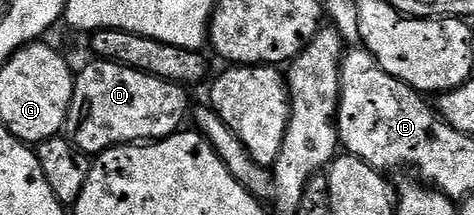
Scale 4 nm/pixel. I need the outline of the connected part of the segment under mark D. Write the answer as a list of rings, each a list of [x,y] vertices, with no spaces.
[[[106,59],[92,62],[76,72],[73,100],[65,122],[67,138],[80,151],[96,157],[108,147],[165,139],[182,130],[181,122],[187,119],[190,110],[182,84],[124,67],[122,63],[109,63]]]

